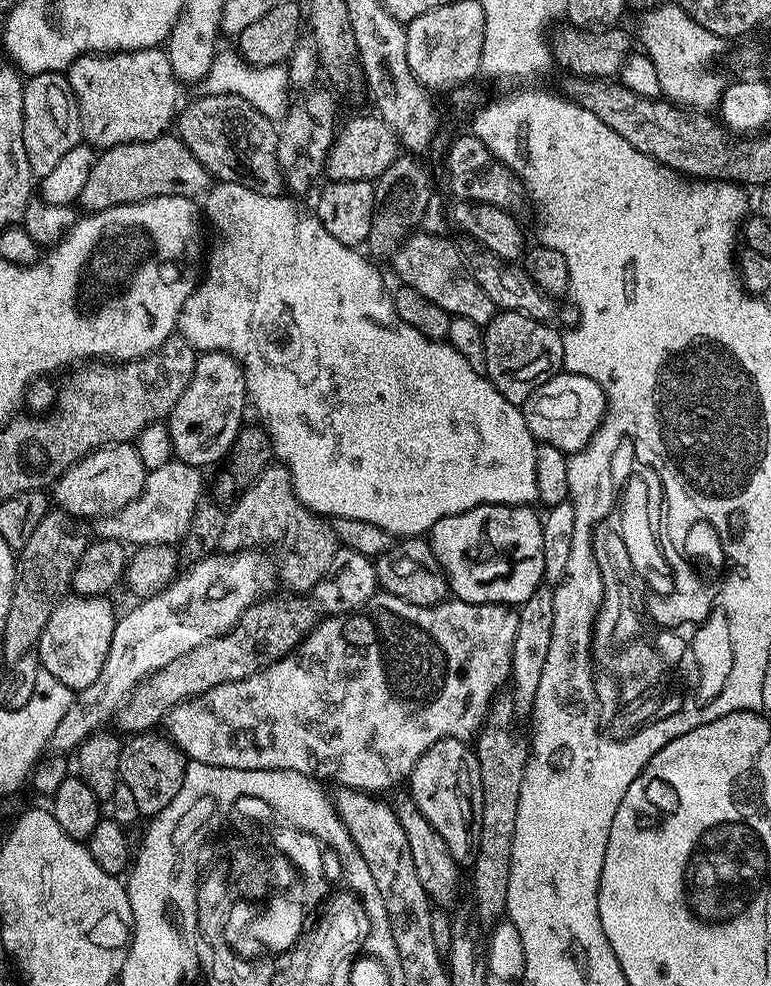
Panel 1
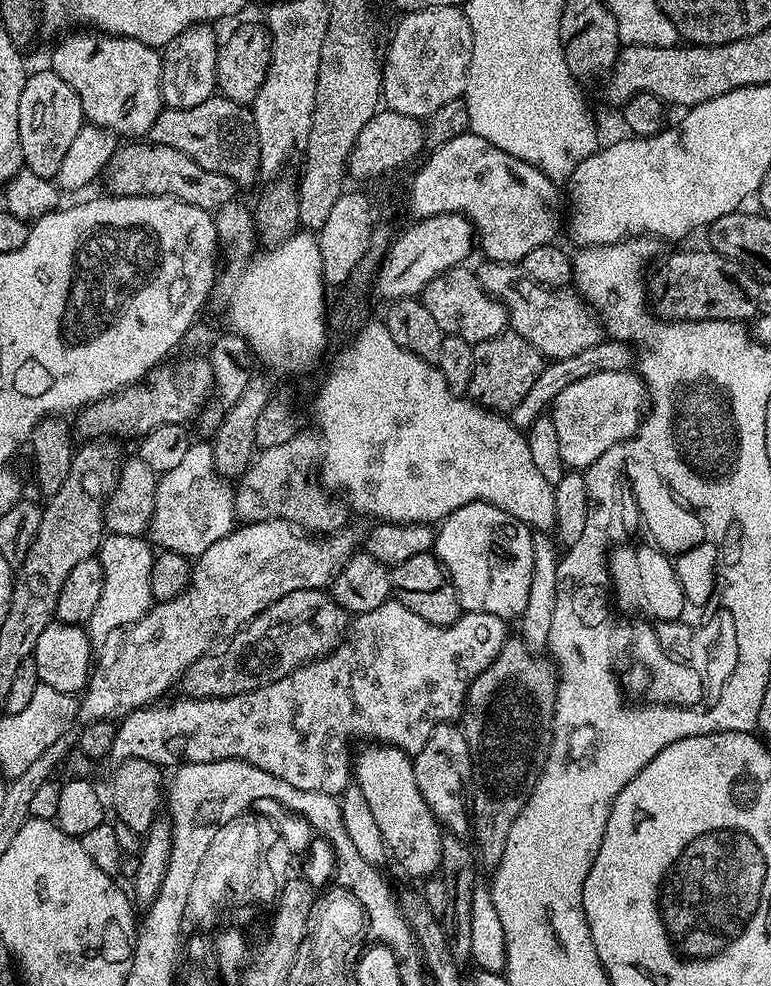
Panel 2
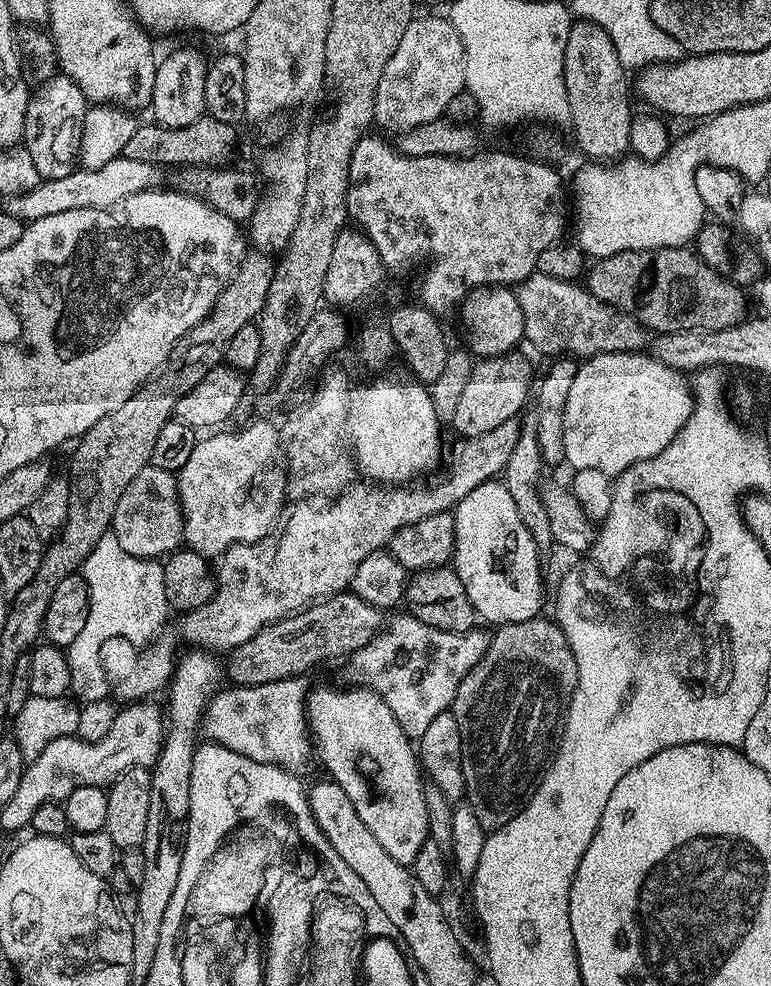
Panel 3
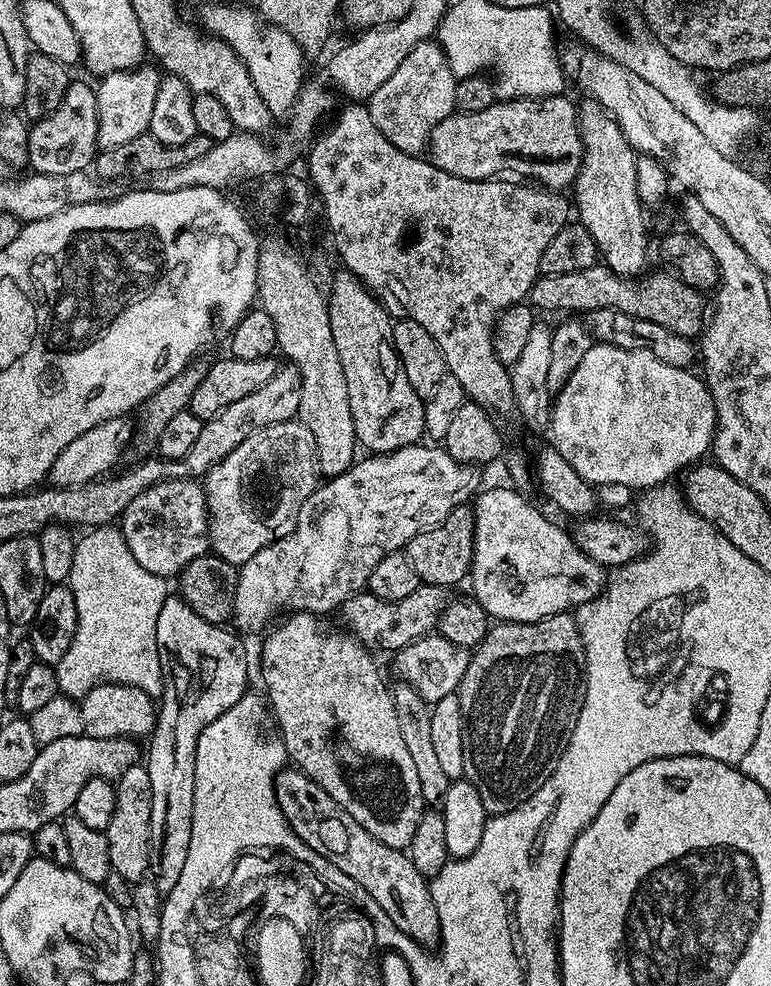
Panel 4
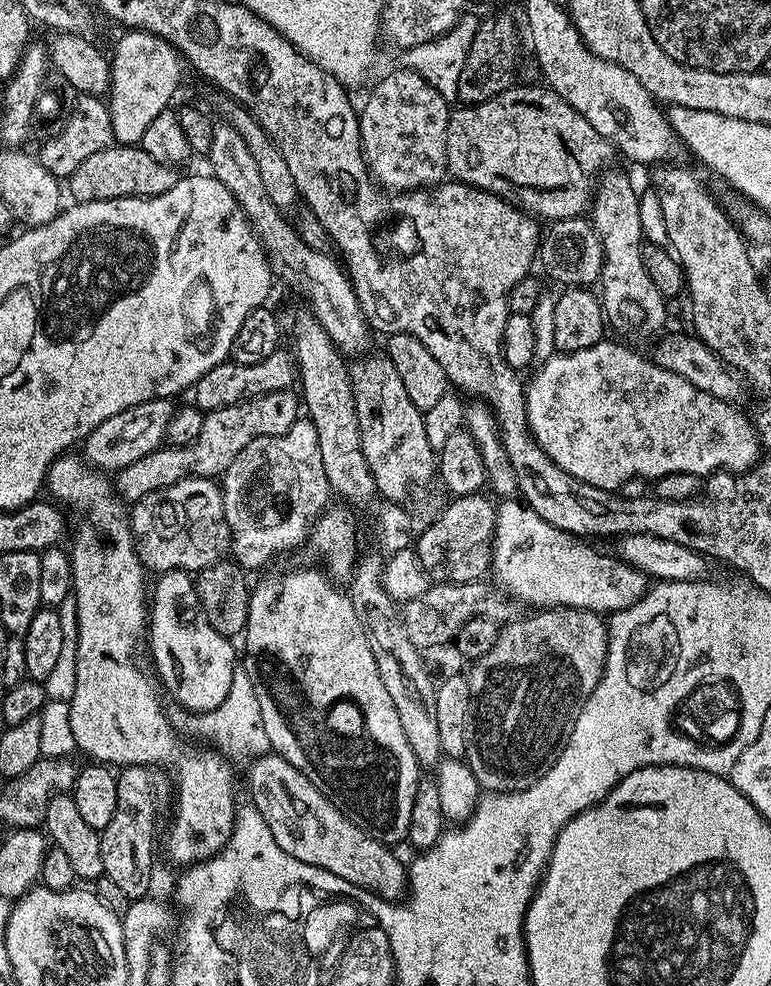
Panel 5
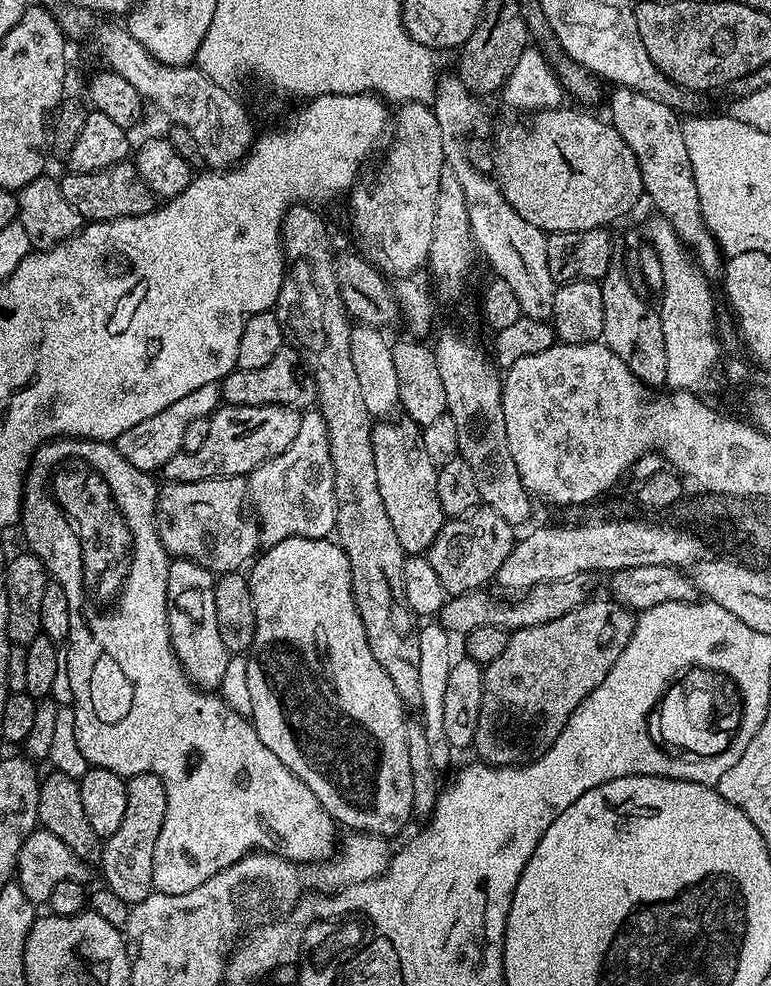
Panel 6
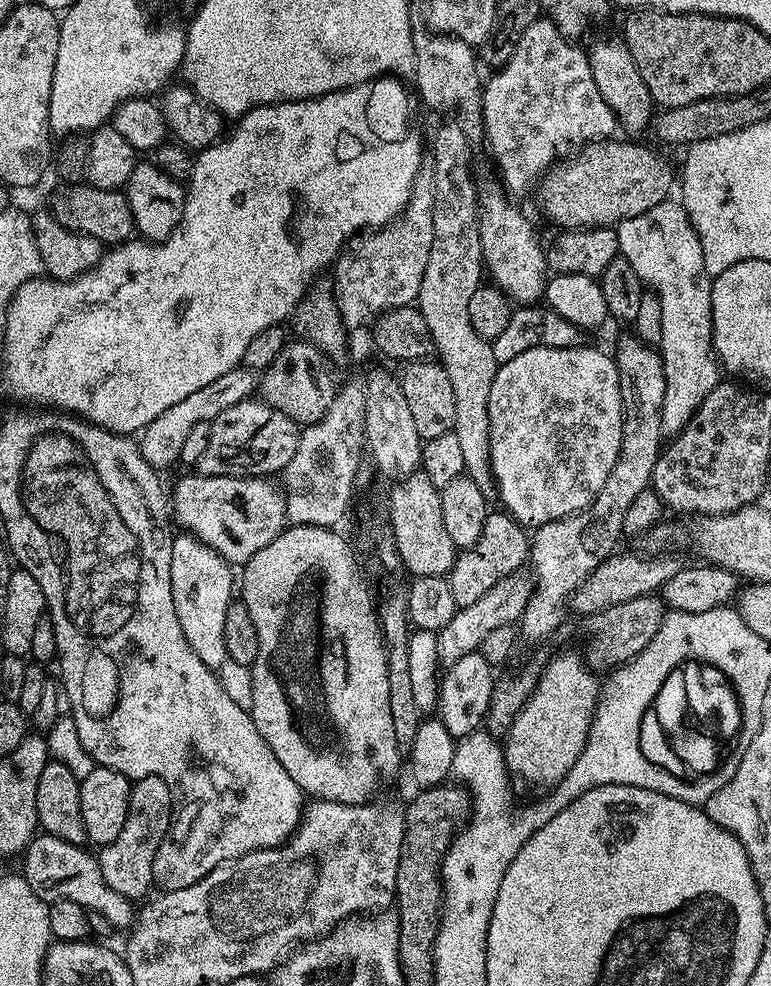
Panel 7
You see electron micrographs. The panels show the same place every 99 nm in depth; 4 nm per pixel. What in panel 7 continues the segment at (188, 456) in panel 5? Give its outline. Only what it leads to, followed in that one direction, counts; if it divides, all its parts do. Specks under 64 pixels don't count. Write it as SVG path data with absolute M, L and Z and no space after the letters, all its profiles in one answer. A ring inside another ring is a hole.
M249 398L222 410L212 420L210 443L194 466L202 476L262 476L283 473L284 467L300 448L301 429L286 414L274 410L259 398Z

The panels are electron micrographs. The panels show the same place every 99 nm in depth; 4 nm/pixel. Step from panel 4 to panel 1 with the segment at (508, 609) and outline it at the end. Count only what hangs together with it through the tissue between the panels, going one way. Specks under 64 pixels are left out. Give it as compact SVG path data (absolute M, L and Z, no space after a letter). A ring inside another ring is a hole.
M483 504L477 508L466 510L462 514L454 514L450 518L442 518L431 530L430 543L432 554L436 561L440 563L440 568L444 571L444 576L448 580L451 595L457 600L465 600L471 604L506 604L509 606L519 606L534 594L534 590L541 587L544 580L544 559L542 558L542 520L538 515L537 509L532 506L517 506L515 504Z

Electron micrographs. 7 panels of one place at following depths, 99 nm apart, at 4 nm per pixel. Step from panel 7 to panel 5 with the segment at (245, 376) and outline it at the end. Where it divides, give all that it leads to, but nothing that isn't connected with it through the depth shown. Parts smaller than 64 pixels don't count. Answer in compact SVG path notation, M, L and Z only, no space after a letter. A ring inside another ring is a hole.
M171 399L151 400L138 406L130 406L122 410L122 414L114 414L114 418L106 418L102 426L94 426L94 430L90 430L90 434L82 441L83 459L105 474L122 471L130 466L130 462L146 458L146 454L165 443L173 411L174 404Z

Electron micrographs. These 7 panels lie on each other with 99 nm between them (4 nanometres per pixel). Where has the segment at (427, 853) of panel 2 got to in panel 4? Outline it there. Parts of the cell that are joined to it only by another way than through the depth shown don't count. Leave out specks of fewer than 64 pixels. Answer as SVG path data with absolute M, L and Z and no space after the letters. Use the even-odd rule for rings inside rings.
M294 612L285 615L263 637L260 676L264 679L263 691L270 712L276 715L276 724L280 727L279 739L284 741L289 761L318 782L318 786L322 786L322 790L326 790L326 794L330 794L330 798L334 798L334 802L338 802L338 806L342 806L362 830L370 830L370 834L386 846L406 850L426 805L417 768L402 739L402 726L398 726L398 710L392 701L389 685L384 685L369 649L347 631L335 632L320 620L323 619L311 612Z

